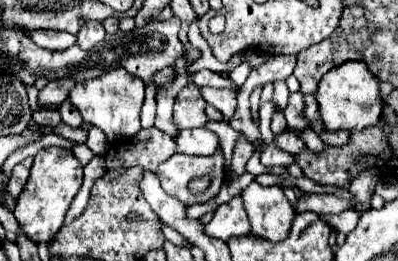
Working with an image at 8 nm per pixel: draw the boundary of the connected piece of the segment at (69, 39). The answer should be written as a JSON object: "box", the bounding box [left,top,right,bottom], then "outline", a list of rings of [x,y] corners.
{"box":[27,31,75,51],"outline":[[[27,31],[27,35],[43,49],[49,51],[65,51],[75,45],[75,37],[65,31]]]}

